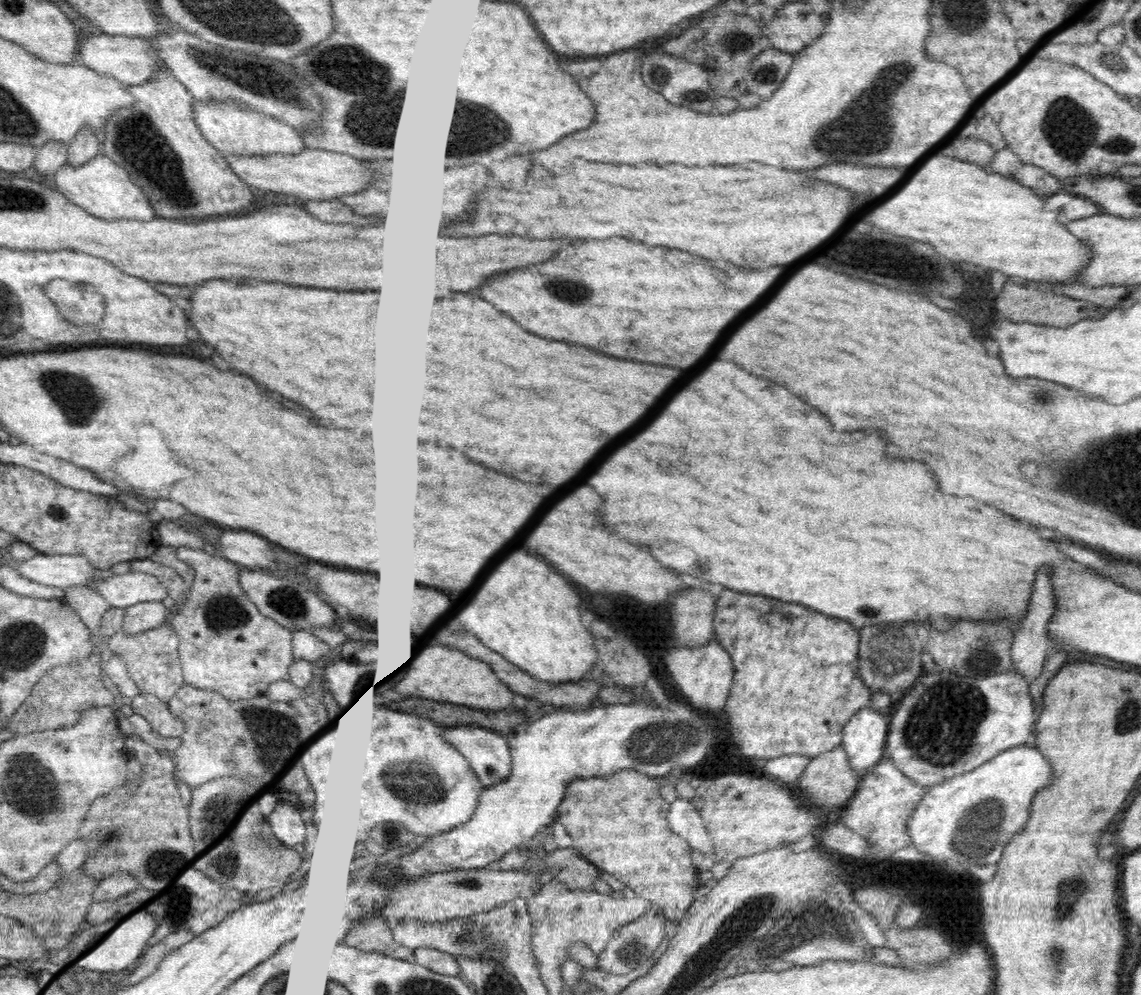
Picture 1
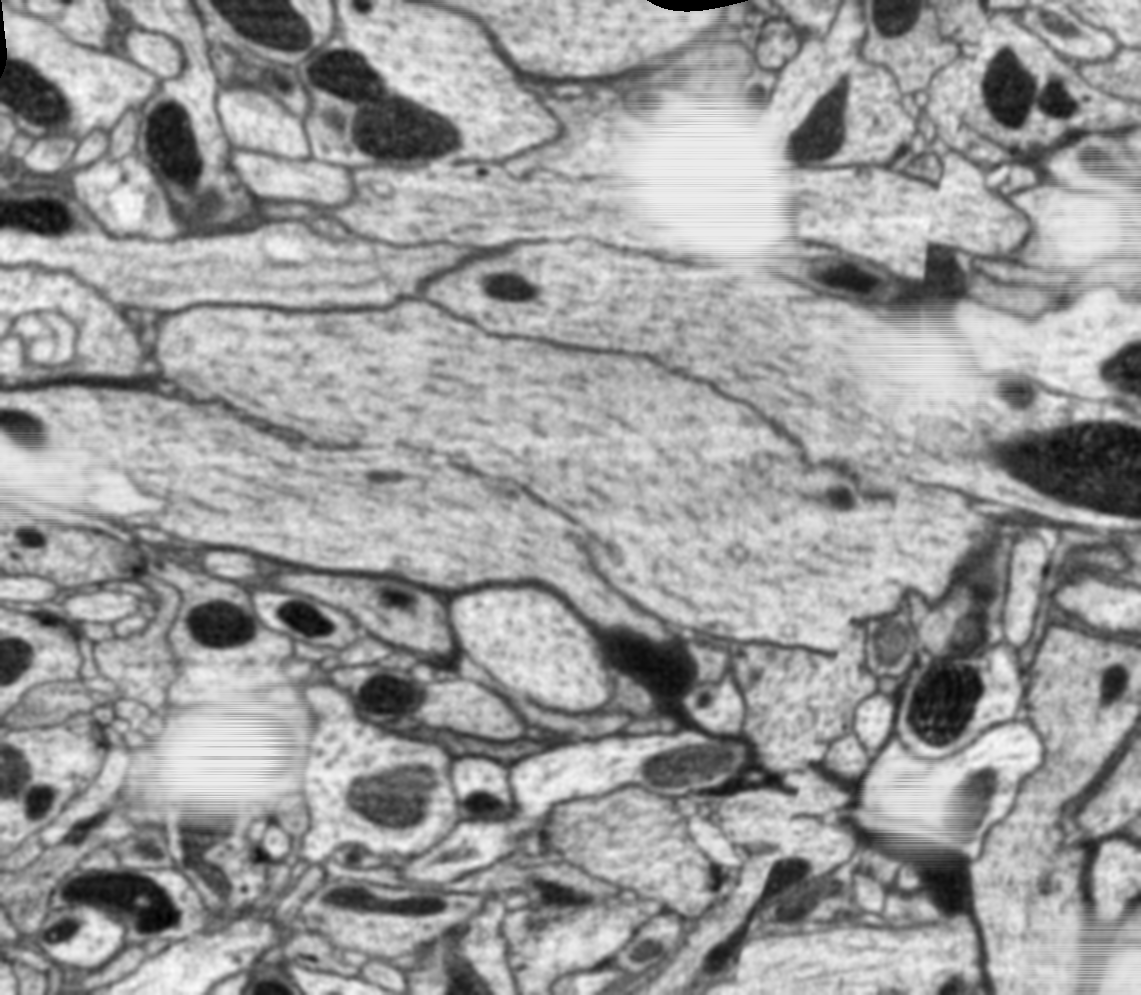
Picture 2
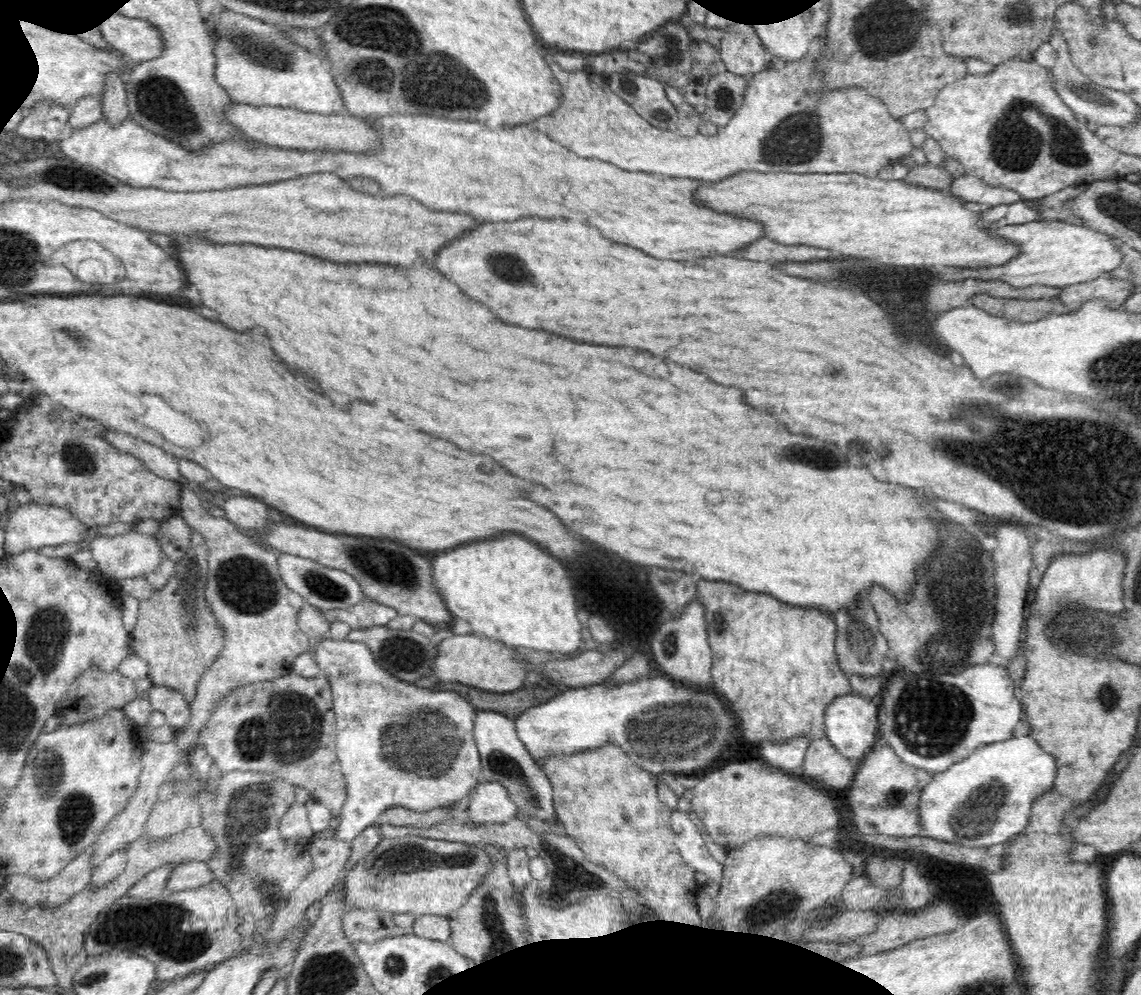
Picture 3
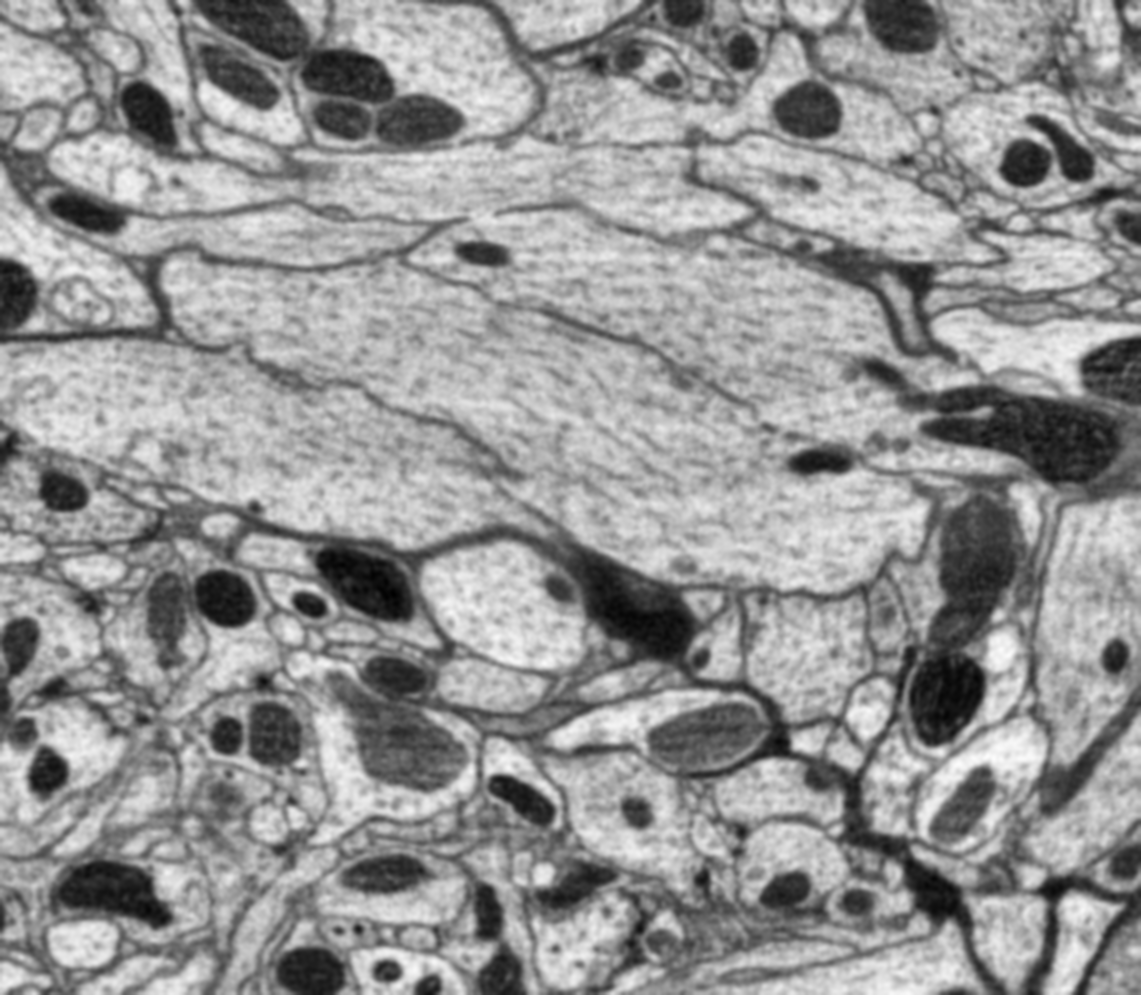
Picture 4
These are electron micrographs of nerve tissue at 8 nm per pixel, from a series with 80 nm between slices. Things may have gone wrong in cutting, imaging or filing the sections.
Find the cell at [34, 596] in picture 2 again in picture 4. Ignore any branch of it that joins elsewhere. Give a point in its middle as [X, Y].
[2, 548]

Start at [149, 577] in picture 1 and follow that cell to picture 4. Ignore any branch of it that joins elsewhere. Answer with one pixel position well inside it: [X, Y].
[94, 572]

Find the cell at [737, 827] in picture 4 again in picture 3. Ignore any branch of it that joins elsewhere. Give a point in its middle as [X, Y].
[748, 800]

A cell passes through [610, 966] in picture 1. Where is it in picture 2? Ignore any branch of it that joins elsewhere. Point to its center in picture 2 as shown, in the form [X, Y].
[656, 938]

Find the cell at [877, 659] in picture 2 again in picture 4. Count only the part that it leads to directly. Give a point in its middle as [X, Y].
[888, 626]

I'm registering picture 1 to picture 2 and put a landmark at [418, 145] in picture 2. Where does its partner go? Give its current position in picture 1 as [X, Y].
[464, 138]

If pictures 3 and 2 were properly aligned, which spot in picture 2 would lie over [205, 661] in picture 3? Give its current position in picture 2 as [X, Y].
[172, 684]

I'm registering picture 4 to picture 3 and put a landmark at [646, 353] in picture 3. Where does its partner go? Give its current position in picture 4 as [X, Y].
[660, 355]

